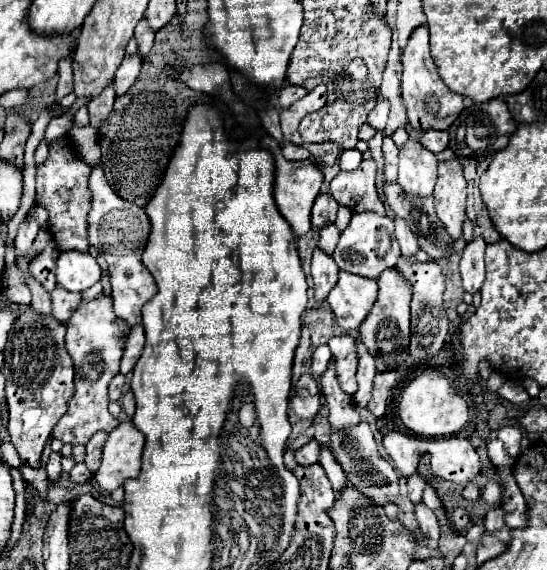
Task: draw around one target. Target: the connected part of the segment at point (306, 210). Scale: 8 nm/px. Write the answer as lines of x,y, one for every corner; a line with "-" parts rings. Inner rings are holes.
262,136
262,146
268,148
274,154
274,160
276,160
276,182
274,182
276,206
278,206
280,214
292,226
294,234
296,236
304,236
306,232
310,232
310,210
312,210
312,204
314,204
316,196
320,194
320,186
322,186
324,174
320,170
320,166
316,162
312,162
312,160
302,160
302,162
286,160
282,156
278,144
270,136

